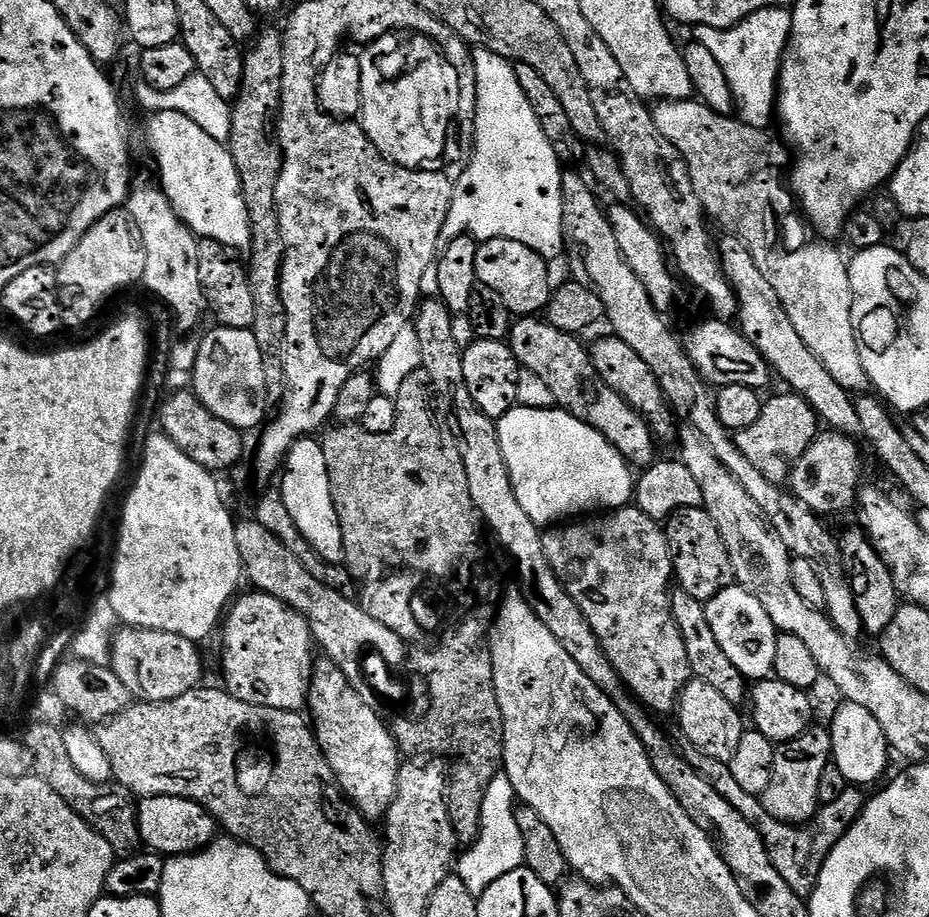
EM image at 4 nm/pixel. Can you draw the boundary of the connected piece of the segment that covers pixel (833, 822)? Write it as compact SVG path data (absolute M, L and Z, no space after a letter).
M689 743L683 745L682 751L690 766L701 772L714 786L714 790L718 790L718 794L722 794L722 798L726 798L726 802L730 802L730 806L734 806L734 810L738 810L738 814L742 814L742 818L750 821L758 830L758 834L762 834L766 842L766 850L770 854L770 862L774 862L774 870L778 870L778 874L782 874L782 878L790 882L790 886L798 895L807 897L812 893L822 874L822 866L826 858L832 853L834 846L838 846L840 839L848 833L850 826L864 809L866 796L863 794L865 793L859 787L850 786L844 791L842 798L817 808L815 816L807 824L803 826L783 824L764 809L761 797L746 794L746 790L742 790L738 782L734 782L734 774L729 765L718 762L718 758L710 758L702 754L702 750Z

